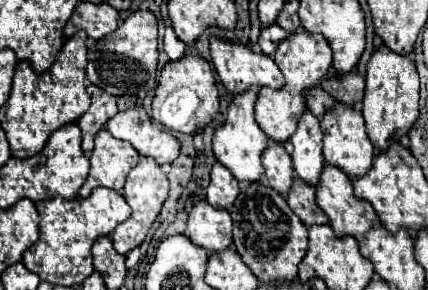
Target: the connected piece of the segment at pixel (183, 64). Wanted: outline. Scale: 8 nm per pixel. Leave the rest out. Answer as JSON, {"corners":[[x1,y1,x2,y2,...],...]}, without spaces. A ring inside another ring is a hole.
{"corners":[[184,55,178,61,168,61,160,71,160,81,152,101,152,117,170,131,196,133,212,121,218,111,218,87,210,63,202,55]]}

